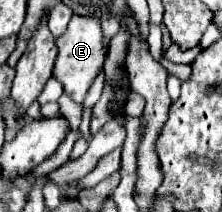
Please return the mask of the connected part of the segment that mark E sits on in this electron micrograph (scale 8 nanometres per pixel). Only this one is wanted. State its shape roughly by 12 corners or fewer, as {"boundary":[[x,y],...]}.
{"boundary":[[73,16],[53,78],[81,104],[105,58],[101,24]]}

